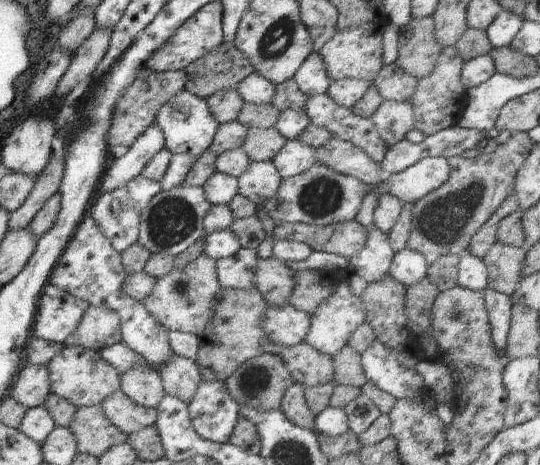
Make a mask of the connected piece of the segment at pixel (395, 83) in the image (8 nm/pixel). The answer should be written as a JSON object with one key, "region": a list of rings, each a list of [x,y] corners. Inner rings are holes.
{"region":[[[396,62],[383,65],[373,84],[384,100],[408,101],[416,91],[418,79],[407,74]]]}

